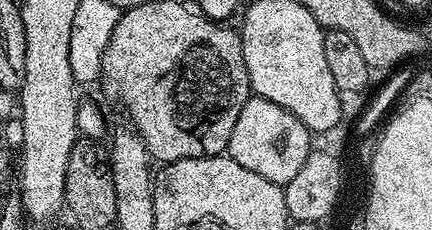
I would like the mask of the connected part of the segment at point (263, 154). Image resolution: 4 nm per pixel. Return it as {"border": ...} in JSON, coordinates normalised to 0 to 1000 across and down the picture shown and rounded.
{"border":[[[579,417],[572,452],[563,452],[563,487],[553,487],[553,522],[544,522],[525,670],[544,696],[544,713],[563,713],[563,730],[581,730],[581,748],[600,748],[600,765],[618,783],[657,800],[674,783],[674,765],[683,765],[683,748],[692,748],[692,730],[701,730],[701,696],[711,696],[720,648],[715,600],[718,565],[683,500],[664,487],[664,470],[646,470],[646,452],[616,426]]]}

